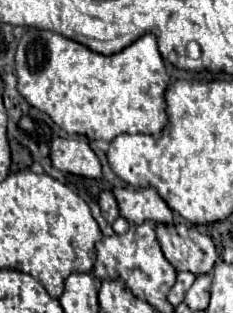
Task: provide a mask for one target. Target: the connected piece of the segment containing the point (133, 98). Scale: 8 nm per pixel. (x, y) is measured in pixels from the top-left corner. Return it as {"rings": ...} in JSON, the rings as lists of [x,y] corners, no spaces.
{"rings":[[[28,30],[16,48],[16,70],[18,90],[26,102],[46,112],[68,134],[84,134],[88,140],[110,142],[120,134],[156,134],[168,124],[164,92],[170,78],[166,74],[166,66],[158,52],[154,34],[146,34],[124,50],[104,56],[58,32]]]}

